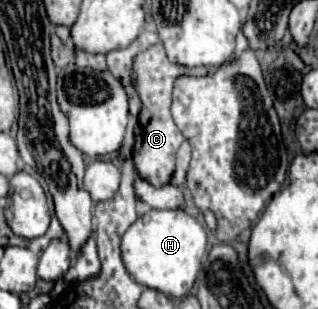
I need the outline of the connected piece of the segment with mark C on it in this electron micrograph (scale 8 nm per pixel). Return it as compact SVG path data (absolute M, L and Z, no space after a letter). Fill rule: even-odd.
M162 42L150 46L148 50L140 52L134 58L132 64L132 84L136 86L140 100L142 100L142 110L138 116L138 128L136 128L136 144L134 144L134 168L140 178L150 182L154 188L166 186L174 174L174 156L180 144L184 142L184 136L180 134L178 126L172 122L170 114L170 104L172 104L172 86L178 76L204 76L208 74L206 66L198 68L188 68L188 66L178 66L166 58Z

